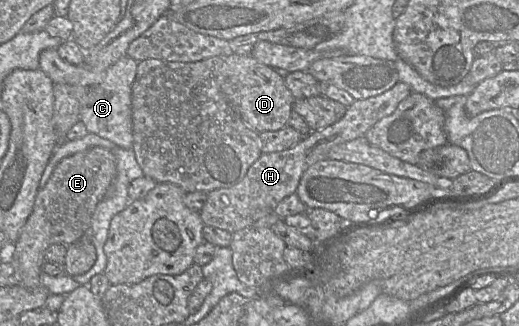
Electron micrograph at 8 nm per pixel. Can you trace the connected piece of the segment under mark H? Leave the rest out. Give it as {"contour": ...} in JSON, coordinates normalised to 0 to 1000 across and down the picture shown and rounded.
{"contour":[[[767,248],[732,291],[684,307],[669,328],[665,353],[653,371],[622,396],[599,402],[566,448],[534,466],[505,469],[462,558],[397,592],[395,626],[383,647],[391,684],[443,715],[486,693],[503,666],[528,650],[541,613],[570,589],[580,540],[593,512],[632,488],[632,469],[644,448],[699,420],[723,377],[753,353],[767,319],[792,285],[786,258]]]}

